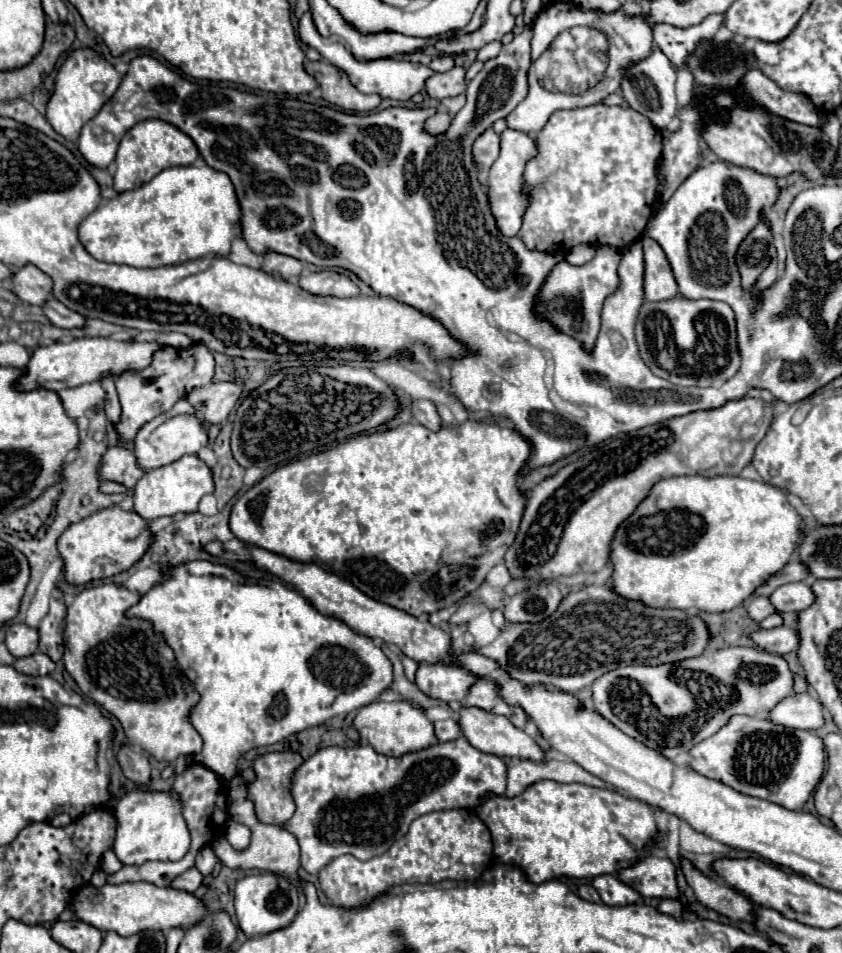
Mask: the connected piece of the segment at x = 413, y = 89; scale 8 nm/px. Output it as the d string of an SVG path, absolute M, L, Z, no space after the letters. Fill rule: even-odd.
M306 12L300 18L298 34L300 34L300 40L304 44L308 44L310 48L316 48L324 56L324 60L328 60L330 64L336 64L340 70L348 72L348 78L352 80L352 84L356 84L356 88L360 88L360 92L364 92L364 94L380 94L382 98L392 98L392 100L410 100L414 94L418 94L418 92L424 90L426 80L434 74L424 64L414 64L414 62L404 62L404 60L392 60L392 58L356 60L352 56L352 52L348 52L344 48L344 44L330 42L328 38L320 36L320 32L314 26L314 20L312 20L312 14L310 12Z

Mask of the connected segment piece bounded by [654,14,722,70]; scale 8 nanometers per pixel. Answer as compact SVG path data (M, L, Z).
M722 14L708 16L706 20L692 28L672 28L670 24L658 24L654 28L654 42L670 60L670 64L682 70L686 68L688 58L696 52L696 46L700 42L712 40L714 32L722 26L720 16Z

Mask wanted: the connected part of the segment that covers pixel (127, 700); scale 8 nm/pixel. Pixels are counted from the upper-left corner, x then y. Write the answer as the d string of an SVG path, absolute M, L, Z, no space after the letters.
M112 582L84 588L74 598L66 614L64 668L74 678L84 696L92 698L96 704L118 718L132 746L140 746L156 760L172 764L178 756L192 756L202 748L200 734L188 722L190 708L196 704L198 696L192 690L192 682L184 676L184 672L180 672L172 650L164 644L164 638L156 634L148 622L124 616L124 612L136 604L136 600L140 600L140 594L124 590Z

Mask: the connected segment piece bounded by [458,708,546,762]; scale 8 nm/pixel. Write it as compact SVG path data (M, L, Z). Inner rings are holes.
M462 708L460 714L458 714L458 722L462 726L466 740L474 748L478 748L480 752L488 752L488 754L494 754L494 756L506 756L506 758L532 760L532 762L544 762L546 760L544 748L532 736L528 736L524 730L512 726L510 720L504 718L504 716L496 716L496 714L484 712L480 708Z

